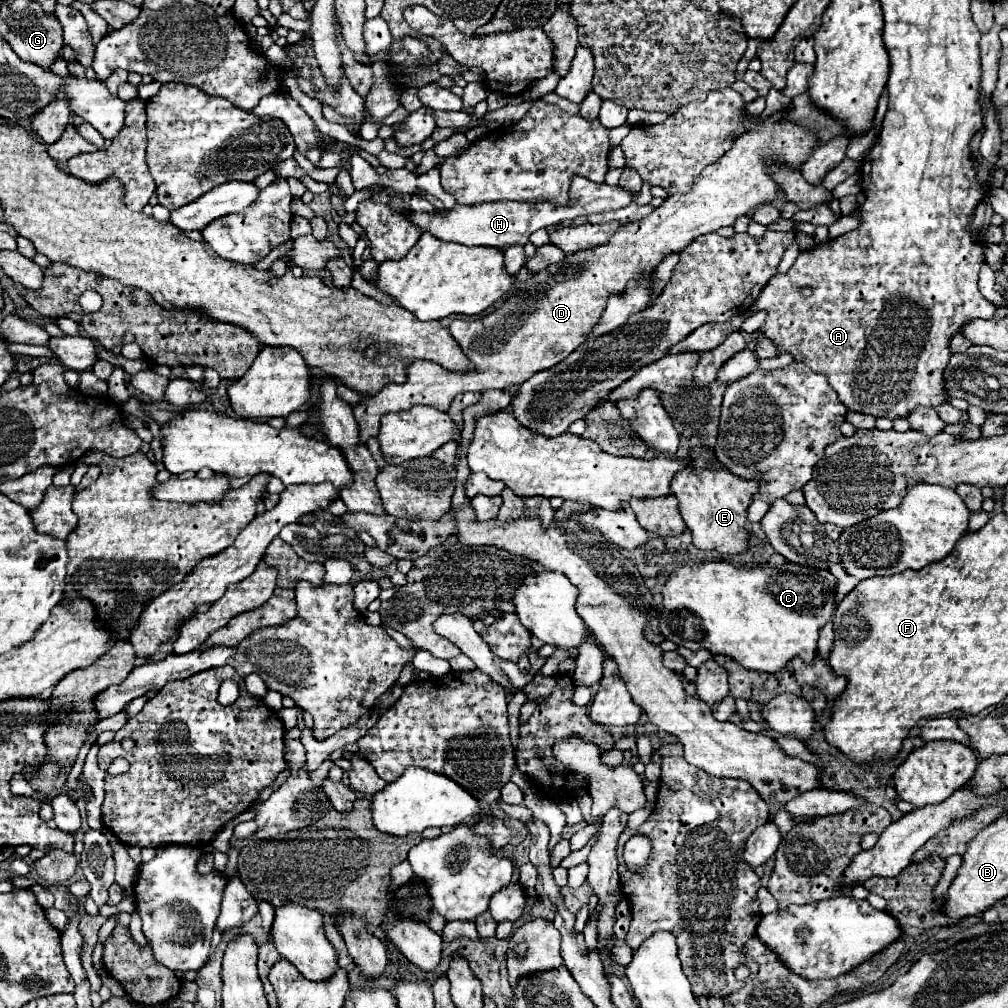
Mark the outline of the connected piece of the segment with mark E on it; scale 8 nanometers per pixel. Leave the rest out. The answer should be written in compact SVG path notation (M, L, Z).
M699 444L689 450L689 466L675 474L671 490L679 500L679 512L691 530L697 548L717 550L721 554L739 554L747 548L745 510L759 490L759 482L731 474L715 456L711 456L711 450L705 444Z

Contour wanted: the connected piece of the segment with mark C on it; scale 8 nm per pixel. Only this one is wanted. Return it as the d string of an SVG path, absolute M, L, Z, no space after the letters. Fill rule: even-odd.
M721 560L681 566L671 574L663 588L663 614L659 630L677 646L691 650L705 648L713 654L723 654L739 662L747 670L775 674L785 670L797 656L807 664L815 660L819 630L833 620L837 608L835 586L837 580L829 570L793 566L791 562L781 568L767 568L767 564L743 568Z

